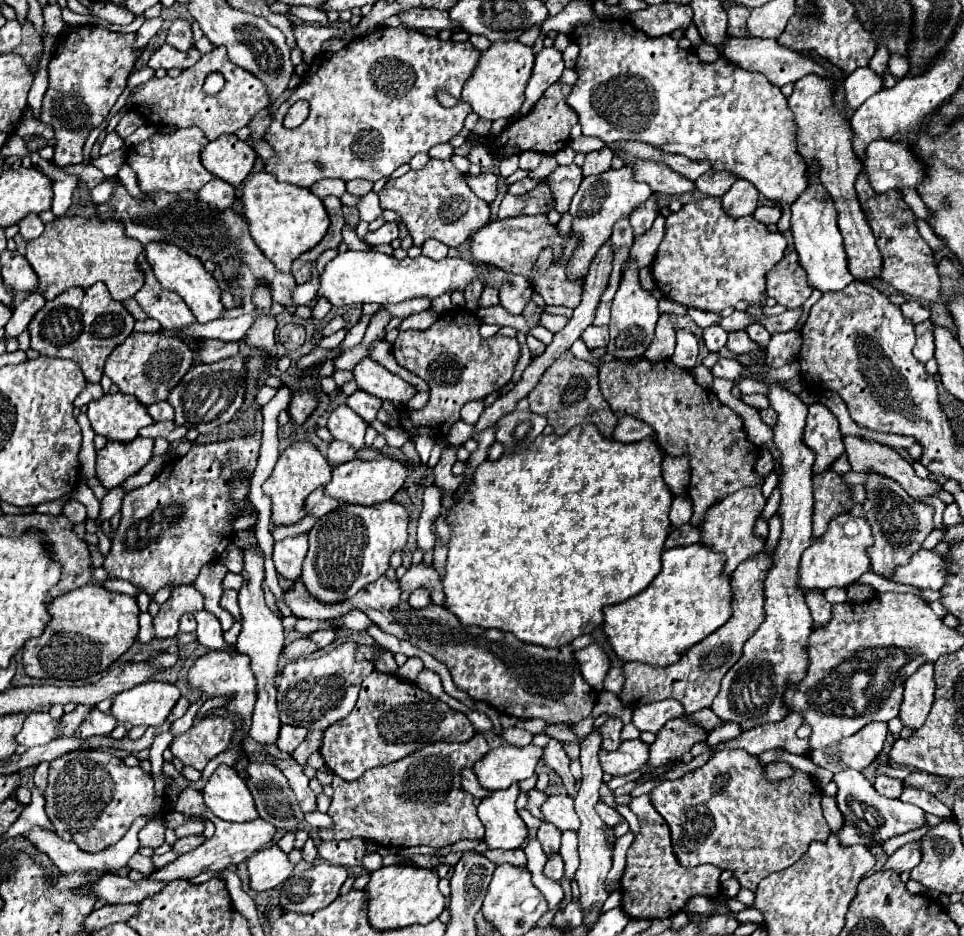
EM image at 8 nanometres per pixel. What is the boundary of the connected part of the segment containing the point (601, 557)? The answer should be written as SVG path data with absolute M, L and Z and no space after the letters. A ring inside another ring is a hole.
M584 424L572 428L564 436L556 434L540 434L528 448L514 448L512 452L504 452L496 462L482 462L474 474L466 492L460 496L454 510L446 516L446 522L452 526L450 542L448 542L448 560L446 574L442 578L444 588L444 604L446 608L464 624L464 626L480 626L484 630L496 628L502 632L512 632L518 640L528 644L538 644L544 648L558 648L570 644L574 638L582 634L590 634L594 628L602 624L602 608L610 604L624 602L636 594L640 594L660 572L660 556L664 552L664 540L670 534L670 504L672 494L662 480L662 462L664 454L654 440L640 440L638 444L622 444L616 440L604 438L592 424Z

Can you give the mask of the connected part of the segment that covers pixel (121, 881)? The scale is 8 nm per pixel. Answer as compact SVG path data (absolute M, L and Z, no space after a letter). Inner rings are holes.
M104 874L94 886L82 888L82 892L96 892L98 898L108 900L108 904L128 904L134 902L138 904L144 898L150 898L158 894L168 882L162 880L150 880L142 878L138 882L132 882L130 878L122 878L116 874Z

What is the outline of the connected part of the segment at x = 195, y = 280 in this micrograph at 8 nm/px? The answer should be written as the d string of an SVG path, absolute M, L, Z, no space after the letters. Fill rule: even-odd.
M148 244L144 250L146 250L146 256L148 256L148 260L154 268L154 274L158 278L158 282L162 284L162 288L180 294L180 298L188 304L188 308L196 316L196 322L204 324L208 320L222 318L224 306L220 302L218 282L212 278L212 274L208 274L204 270L200 260L194 260L192 256L188 256L180 248L174 248L172 244Z

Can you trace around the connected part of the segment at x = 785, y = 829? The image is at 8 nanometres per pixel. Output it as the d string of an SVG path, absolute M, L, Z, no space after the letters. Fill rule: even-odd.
M722 750L716 752L702 768L688 772L678 780L666 780L658 784L652 792L652 804L660 816L670 826L672 848L678 862L686 868L696 868L702 864L712 864L722 870L732 870L734 878L742 888L754 892L758 882L772 872L792 866L810 842L826 840L832 832L826 828L826 820L820 808L822 790L816 786L814 778L806 772L794 770L794 776L780 782L766 782L762 778L762 766L756 756L750 756L744 750Z

